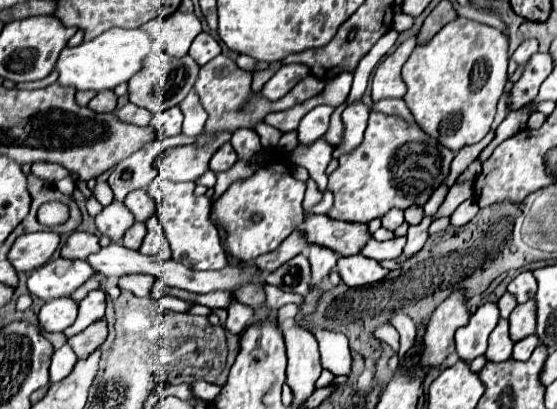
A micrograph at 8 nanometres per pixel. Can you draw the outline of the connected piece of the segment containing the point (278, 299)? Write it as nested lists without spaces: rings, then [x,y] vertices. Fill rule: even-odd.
[[[264,283],[262,287],[264,287],[264,295],[266,295],[266,303],[264,305],[268,309],[272,309],[272,311],[280,309],[286,303],[298,303],[298,305],[302,305],[302,297],[298,297],[294,293],[286,293],[286,291],[282,291],[282,289],[274,287],[274,285],[268,285],[268,283]]]

